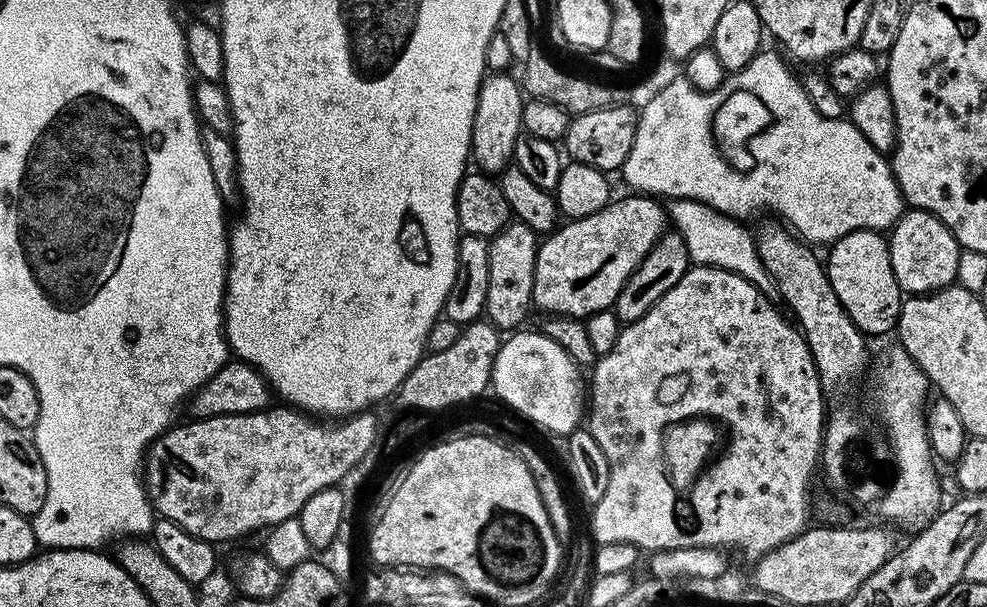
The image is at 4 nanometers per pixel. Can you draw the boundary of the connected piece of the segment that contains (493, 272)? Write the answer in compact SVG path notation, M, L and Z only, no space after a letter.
M509 222L498 235L488 240L490 250L490 279L486 286L486 306L484 316L487 323L498 330L516 330L528 316L528 308L533 307L534 266L538 233L530 226L519 222Z

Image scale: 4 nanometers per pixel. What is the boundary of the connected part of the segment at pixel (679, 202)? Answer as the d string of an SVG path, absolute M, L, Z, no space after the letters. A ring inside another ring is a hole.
M673 197L665 203L669 221L686 244L687 254L693 265L728 269L740 277L752 280L752 260L754 264L754 236L741 221L723 215L713 207L706 206L694 199Z

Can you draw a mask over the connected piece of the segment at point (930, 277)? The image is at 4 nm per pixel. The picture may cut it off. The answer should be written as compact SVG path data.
M919 210L905 211L899 222L892 225L887 242L894 278L901 293L927 294L956 284L958 258L962 249L954 234L950 234L947 226L934 214Z

